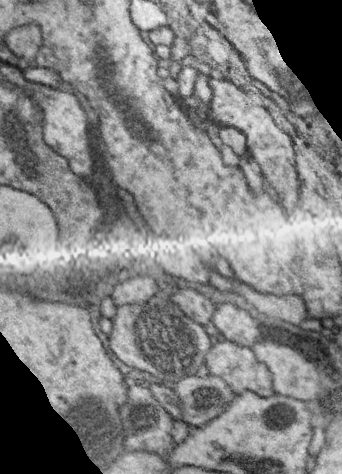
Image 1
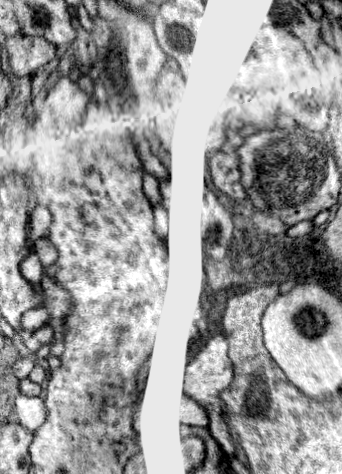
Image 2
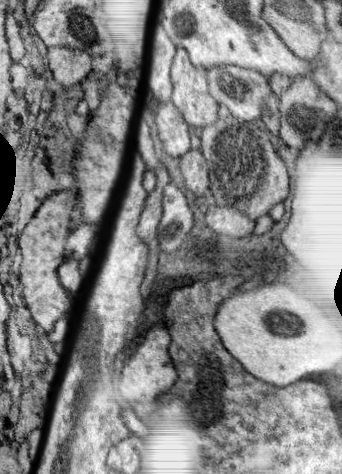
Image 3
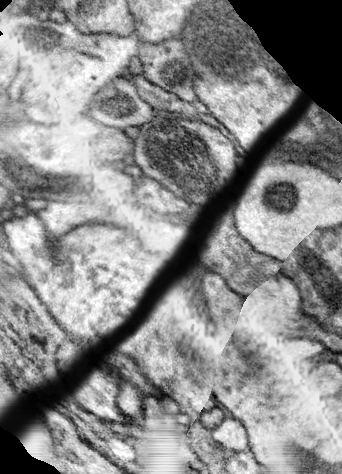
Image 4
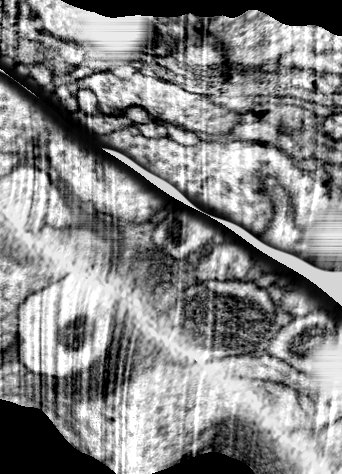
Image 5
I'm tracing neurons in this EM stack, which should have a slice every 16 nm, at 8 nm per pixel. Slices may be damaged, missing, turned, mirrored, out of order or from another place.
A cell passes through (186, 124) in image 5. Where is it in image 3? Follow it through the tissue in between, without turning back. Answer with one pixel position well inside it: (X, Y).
(47, 299)

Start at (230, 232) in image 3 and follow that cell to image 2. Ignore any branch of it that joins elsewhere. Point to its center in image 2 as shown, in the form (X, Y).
(271, 225)

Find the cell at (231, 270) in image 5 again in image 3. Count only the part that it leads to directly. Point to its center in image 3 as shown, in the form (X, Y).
(195, 169)

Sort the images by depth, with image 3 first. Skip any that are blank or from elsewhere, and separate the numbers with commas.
3, 1, 4, 2, 5

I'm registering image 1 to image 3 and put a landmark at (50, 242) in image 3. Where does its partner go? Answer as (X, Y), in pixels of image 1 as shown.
(267, 153)

